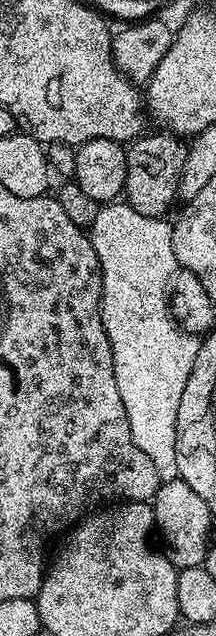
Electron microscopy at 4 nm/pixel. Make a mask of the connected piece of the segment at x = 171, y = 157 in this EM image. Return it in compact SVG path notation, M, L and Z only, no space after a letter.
M167 131L155 132L141 135L127 146L128 166L123 196L126 198L126 203L134 207L134 211L138 211L138 215L163 218L164 212L172 204L177 204L180 176L182 167L186 163L188 145L181 138Z

